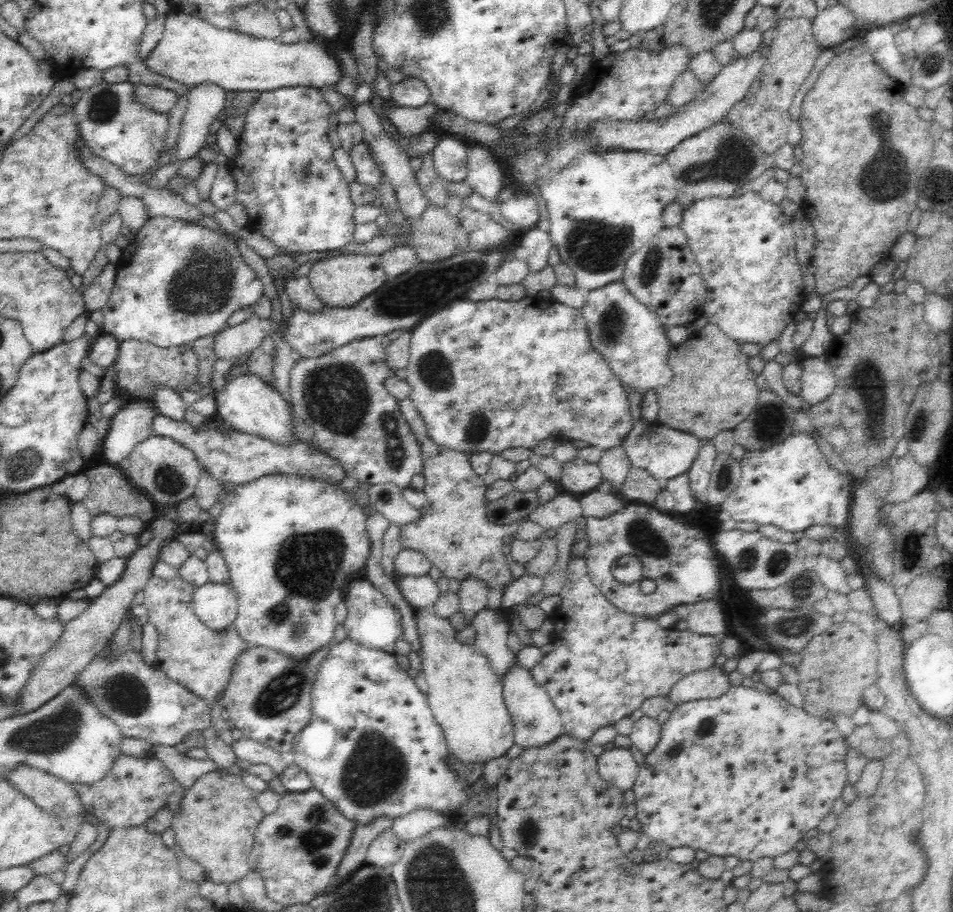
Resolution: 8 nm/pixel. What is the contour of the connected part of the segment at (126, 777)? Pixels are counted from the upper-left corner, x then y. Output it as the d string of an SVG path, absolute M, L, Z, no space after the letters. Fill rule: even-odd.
M123 753L114 762L110 776L104 776L100 782L96 782L92 786L84 784L75 784L74 786L86 814L94 813L94 816L102 821L109 830L147 823L159 809L166 806L173 808L173 812L176 814L181 810L178 802L182 800L186 792L182 786L177 784L164 764L155 757L133 758Z

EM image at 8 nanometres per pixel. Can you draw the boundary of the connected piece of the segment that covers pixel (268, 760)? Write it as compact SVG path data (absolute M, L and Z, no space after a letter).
M240 738L233 739L230 745L235 756L250 763L250 765L264 764L272 768L277 777L284 772L285 768L295 763L293 752L281 754L272 748L259 744L255 740Z

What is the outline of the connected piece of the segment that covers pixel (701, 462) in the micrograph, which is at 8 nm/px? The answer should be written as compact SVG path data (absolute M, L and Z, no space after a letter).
M705 439L704 441L698 456L686 472L692 497L702 503L706 503L708 498L709 482L717 455L712 440Z

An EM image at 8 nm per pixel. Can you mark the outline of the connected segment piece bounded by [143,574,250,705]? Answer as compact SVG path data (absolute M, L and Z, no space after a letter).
M153 574L143 588L143 605L149 610L149 621L159 634L155 665L170 680L176 681L212 705L216 694L226 690L236 656L244 648L250 647L250 644L238 635L233 624L222 632L208 629L192 611L192 592L194 587L181 576L166 581Z

